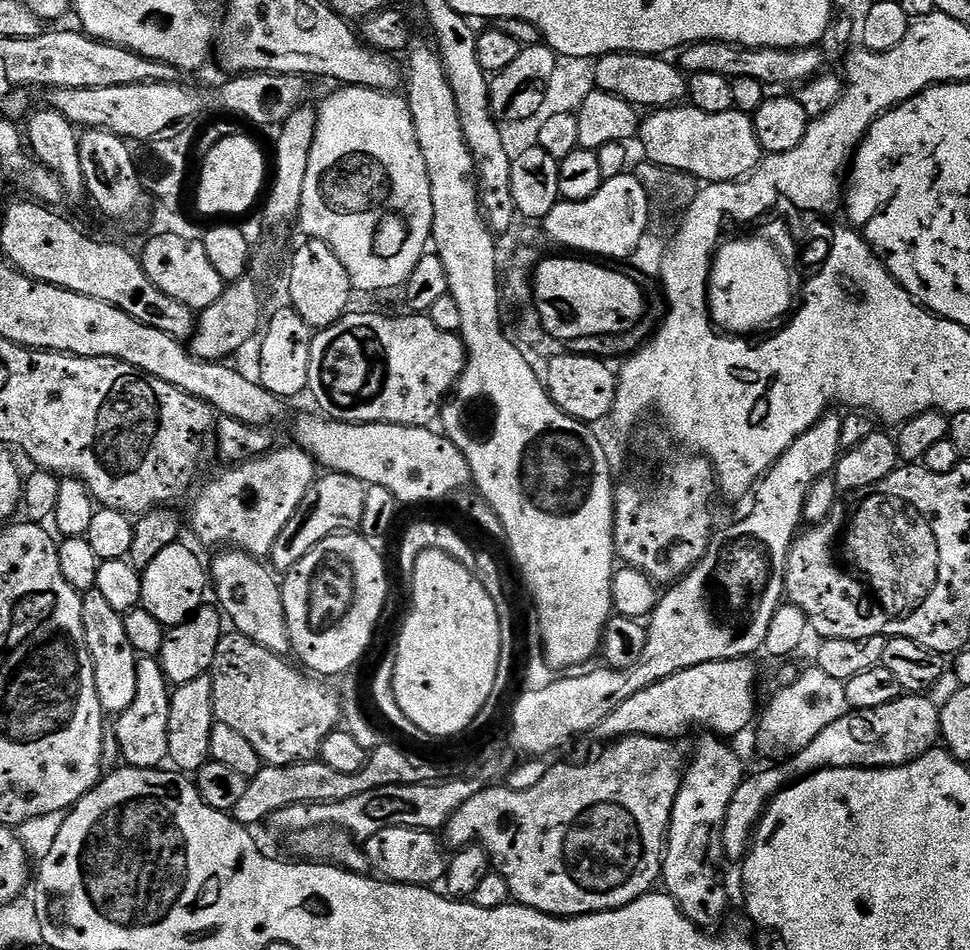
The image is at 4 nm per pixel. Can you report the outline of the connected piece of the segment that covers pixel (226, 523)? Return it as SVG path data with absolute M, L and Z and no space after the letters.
M299 446L291 447L277 447L262 456L233 463L220 480L210 481L192 504L193 534L204 544L231 546L257 558L267 557L274 538L282 534L282 526L290 522L298 502L306 498L306 490L318 478L318 465L311 454Z

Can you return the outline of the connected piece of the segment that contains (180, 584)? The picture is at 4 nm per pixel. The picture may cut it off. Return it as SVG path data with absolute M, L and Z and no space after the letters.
M177 542L166 546L150 566L142 570L142 606L158 622L165 626L175 626L193 616L205 603L204 591L209 591L210 576L206 571L206 564L199 560L184 542Z

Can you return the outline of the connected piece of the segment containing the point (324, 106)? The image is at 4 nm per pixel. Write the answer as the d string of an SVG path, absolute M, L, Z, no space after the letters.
M340 86L335 90L333 96L318 104L314 146L310 150L310 166L306 166L306 183L302 185L298 225L305 237L326 242L338 254L338 262L346 266L346 274L350 274L357 293L399 289L429 247L434 218L426 158L422 158L414 134L408 102L403 95L376 92L372 88Z

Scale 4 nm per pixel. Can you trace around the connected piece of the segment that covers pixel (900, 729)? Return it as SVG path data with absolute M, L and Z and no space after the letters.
M902 694L886 706L849 710L844 717L831 722L808 746L797 751L785 764L777 768L764 768L761 772L745 775L744 781L734 790L734 798L726 810L722 846L729 861L743 861L764 809L782 789L821 768L866 768L883 770L901 768L924 756L937 747L940 735L940 709L931 702L928 694Z

